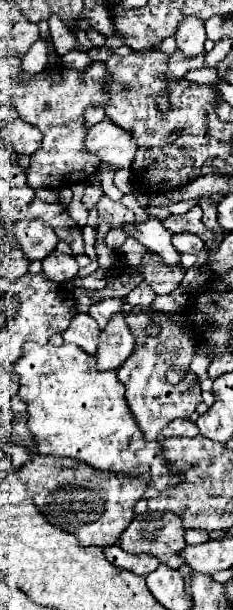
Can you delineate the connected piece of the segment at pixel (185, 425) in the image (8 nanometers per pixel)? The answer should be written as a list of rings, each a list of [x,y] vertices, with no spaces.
[[[178,418],[162,428],[162,436],[198,436],[198,426],[186,418]]]

